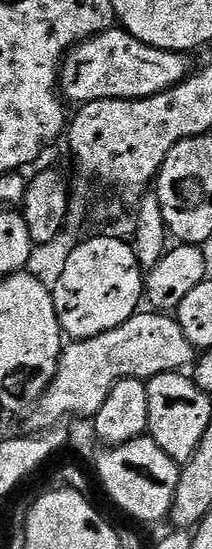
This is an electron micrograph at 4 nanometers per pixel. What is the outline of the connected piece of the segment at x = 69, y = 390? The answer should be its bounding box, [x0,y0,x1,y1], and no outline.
[29,309,196,429]

